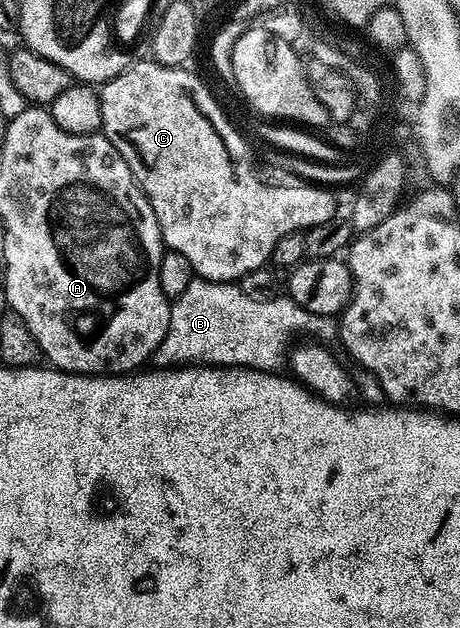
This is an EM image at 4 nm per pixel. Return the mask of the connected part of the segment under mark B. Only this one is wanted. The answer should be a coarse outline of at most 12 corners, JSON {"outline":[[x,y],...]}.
{"outline":[[195,279],[152,361],[274,371],[313,315]]}

